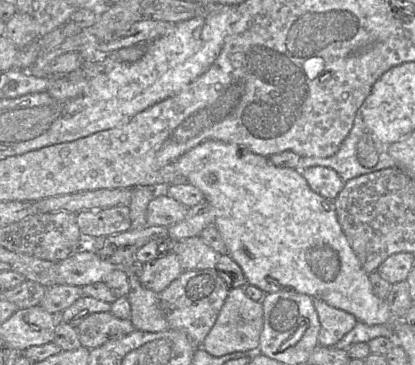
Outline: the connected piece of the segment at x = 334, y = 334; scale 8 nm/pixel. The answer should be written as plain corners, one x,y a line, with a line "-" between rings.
312,298
312,302
321,325
318,334
318,345
334,347
355,327
357,319
352,314
331,307
318,298

